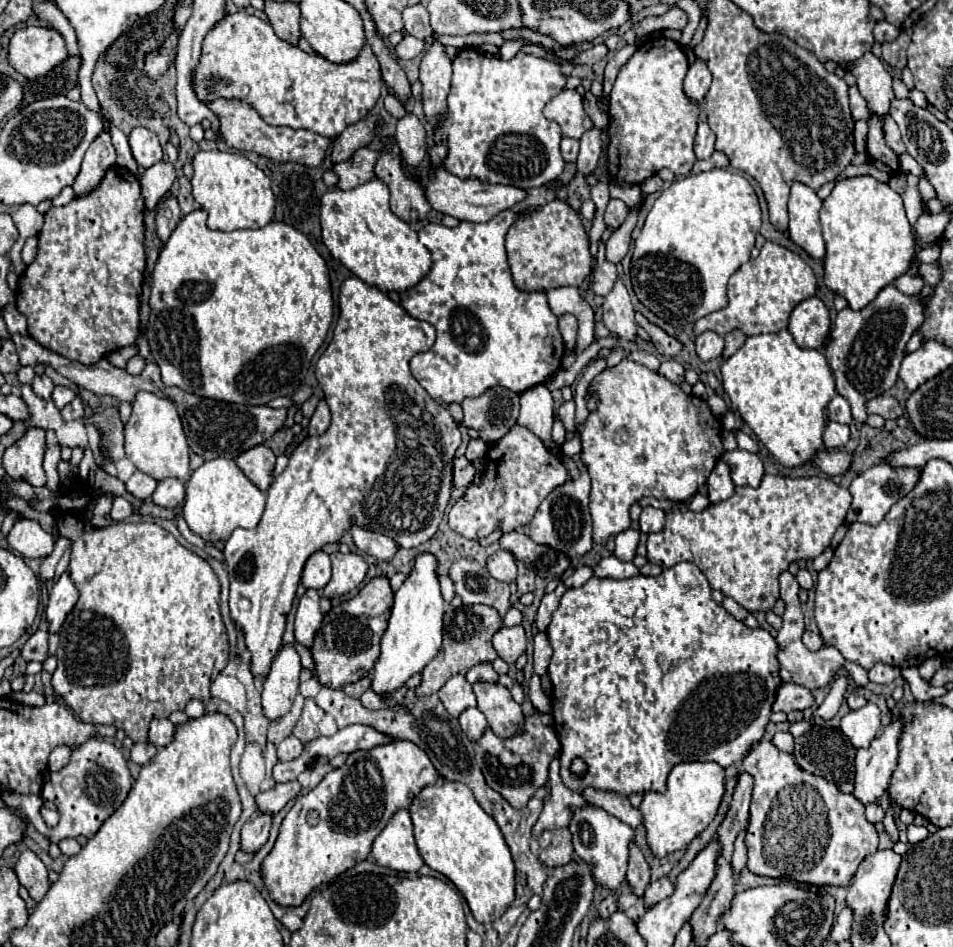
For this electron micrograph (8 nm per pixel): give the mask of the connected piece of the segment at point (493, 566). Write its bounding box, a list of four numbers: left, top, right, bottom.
[486,550,518,582]

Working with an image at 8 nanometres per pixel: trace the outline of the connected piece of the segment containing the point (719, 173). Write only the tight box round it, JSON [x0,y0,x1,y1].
[632,168,760,328]

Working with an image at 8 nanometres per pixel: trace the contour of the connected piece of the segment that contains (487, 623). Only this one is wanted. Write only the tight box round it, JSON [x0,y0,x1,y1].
[416,606,502,694]

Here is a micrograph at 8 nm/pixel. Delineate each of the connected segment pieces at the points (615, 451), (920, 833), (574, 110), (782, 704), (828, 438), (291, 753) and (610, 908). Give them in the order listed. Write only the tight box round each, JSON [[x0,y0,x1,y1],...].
[[582,360,724,544],[908,824,928,844],[544,90,594,138],[772,684,814,712],[824,422,850,450],[278,736,304,760],[598,894,618,918]]

